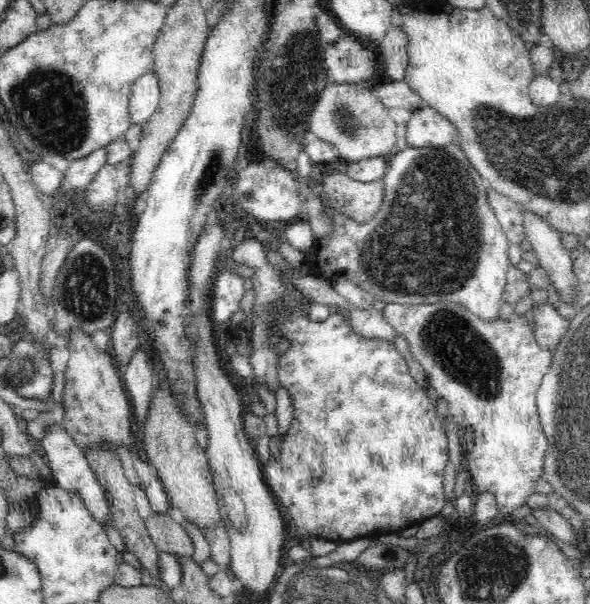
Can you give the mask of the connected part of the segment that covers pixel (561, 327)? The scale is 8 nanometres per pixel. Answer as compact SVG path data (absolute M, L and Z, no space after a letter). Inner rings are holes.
M551 303L534 305L531 309L536 323L537 341L542 346L551 347L553 353L558 345L558 341L565 335L569 327L570 321L557 312L557 308Z

